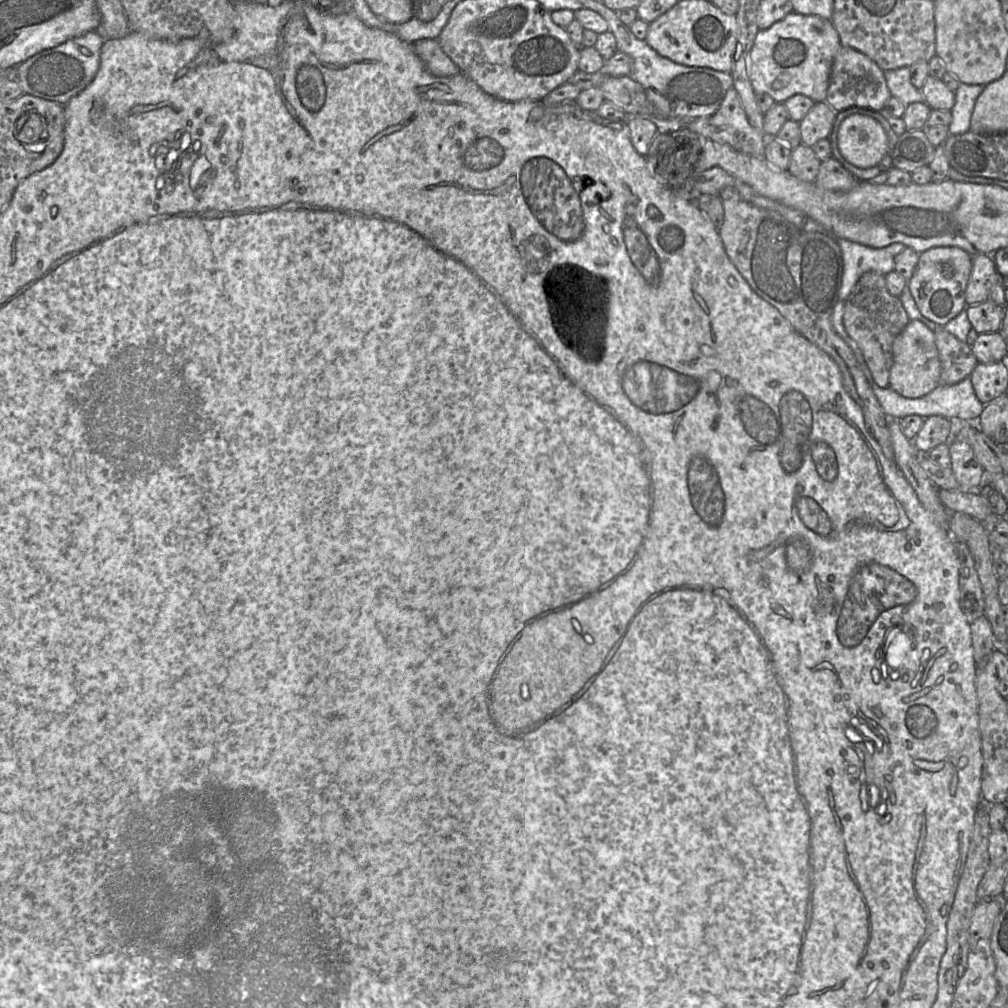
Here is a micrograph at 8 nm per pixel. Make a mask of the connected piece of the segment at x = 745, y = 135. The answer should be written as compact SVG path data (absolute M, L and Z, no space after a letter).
M733 86L728 89L714 114L691 119L684 127L699 137L727 144L739 152L764 157L766 136L749 123Z

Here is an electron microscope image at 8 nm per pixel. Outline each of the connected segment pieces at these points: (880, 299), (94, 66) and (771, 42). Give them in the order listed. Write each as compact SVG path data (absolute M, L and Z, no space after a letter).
M876 271L862 274L844 303L846 332L858 344L875 383L880 387L889 386L893 342L909 321L900 297L888 291L886 276Z
M96 31L69 39L64 43L30 57L15 68L15 82L24 94L66 105L71 98L83 91L95 78L100 67L100 52L108 40Z
M792 11L771 27L759 30L749 54L749 79L755 93L767 93L776 103L803 94L815 103L825 101L840 37L831 20Z

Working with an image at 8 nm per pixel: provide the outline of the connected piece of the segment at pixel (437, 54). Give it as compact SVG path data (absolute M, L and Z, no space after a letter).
M438 39L418 40L412 43L412 47L430 74L450 77L461 73L458 66L442 50Z

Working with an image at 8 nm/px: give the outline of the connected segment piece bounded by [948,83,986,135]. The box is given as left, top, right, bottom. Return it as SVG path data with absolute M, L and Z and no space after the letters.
M960 83L955 91L955 103L952 107L952 121L948 126L950 135L959 135L970 131L970 122L977 98L986 85Z

